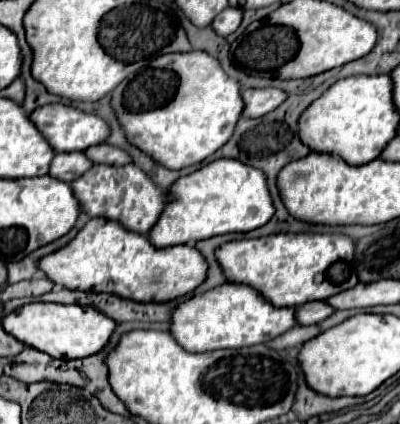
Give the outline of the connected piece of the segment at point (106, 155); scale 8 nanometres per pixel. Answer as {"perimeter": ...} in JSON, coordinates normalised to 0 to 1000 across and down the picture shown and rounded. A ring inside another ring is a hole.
{"perimeter":[[[240,342],[230,351],[215,351],[210,366],[230,380],[230,384],[270,384],[270,389],[310,389],[325,384],[325,366],[305,351],[275,347],[275,342]]]}

